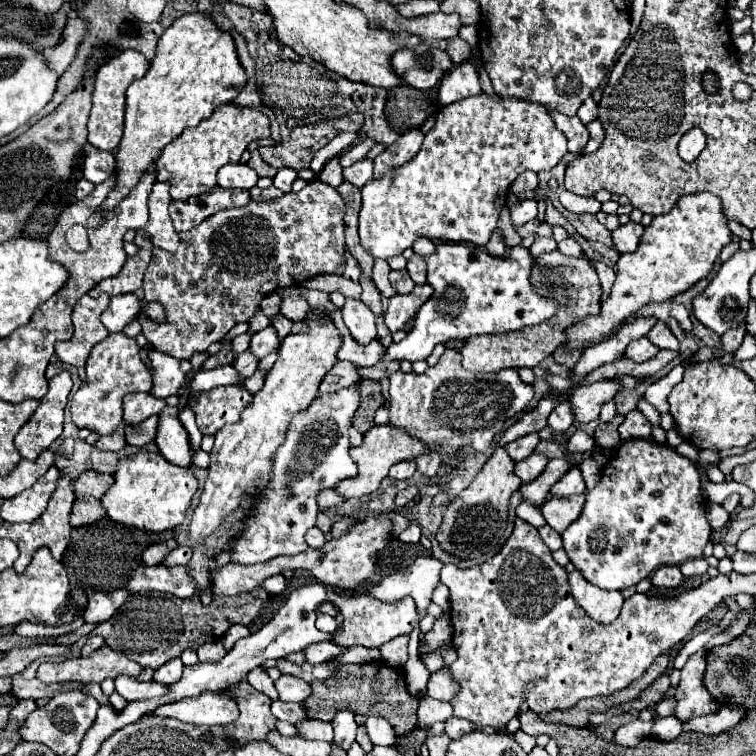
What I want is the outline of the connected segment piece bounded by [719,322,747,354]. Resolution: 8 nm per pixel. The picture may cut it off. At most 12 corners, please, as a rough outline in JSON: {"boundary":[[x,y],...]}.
{"boundary":[[745,322],[723,334],[721,352],[735,352],[745,336]]}

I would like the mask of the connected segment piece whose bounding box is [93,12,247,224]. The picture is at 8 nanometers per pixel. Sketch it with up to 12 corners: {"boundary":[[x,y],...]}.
{"boundary":[[177,18],[127,88],[119,206],[169,142],[247,76],[229,32]]}

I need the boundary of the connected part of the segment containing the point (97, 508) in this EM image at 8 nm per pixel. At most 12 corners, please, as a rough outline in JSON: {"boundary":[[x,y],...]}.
{"boundary":[[85,470],[75,480],[71,526],[105,518],[101,496],[113,476]]}

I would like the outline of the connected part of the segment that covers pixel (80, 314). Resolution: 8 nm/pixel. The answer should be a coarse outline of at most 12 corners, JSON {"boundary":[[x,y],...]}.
{"boundary":[[109,294],[83,296],[73,308],[73,338],[55,344],[61,362],[85,378],[91,348],[109,332],[99,316]]}

